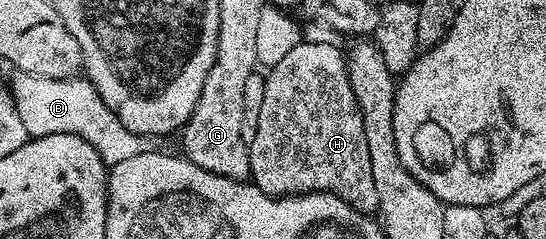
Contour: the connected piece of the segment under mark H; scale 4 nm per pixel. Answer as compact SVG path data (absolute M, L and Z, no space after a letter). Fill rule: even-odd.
M302 40L288 56L280 63L269 67L265 75L264 104L260 108L260 120L256 124L256 136L248 144L250 147L250 178L253 185L260 187L265 194L285 196L288 194L312 194L321 192L324 194L335 194L340 196L352 208L363 212L374 212L378 208L378 197L376 196L376 183L372 181L372 156L368 152L368 136L364 134L364 120L360 104L356 100L356 92L352 90L350 73L346 67L347 55L342 54L330 42L308 42Z

